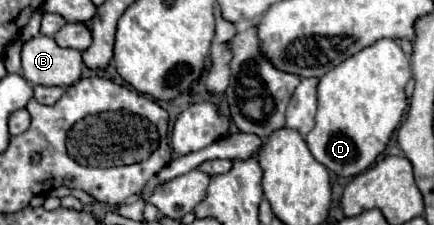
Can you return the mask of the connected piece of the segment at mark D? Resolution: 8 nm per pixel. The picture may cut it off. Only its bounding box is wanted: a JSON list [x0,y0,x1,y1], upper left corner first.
[304,38,410,178]

